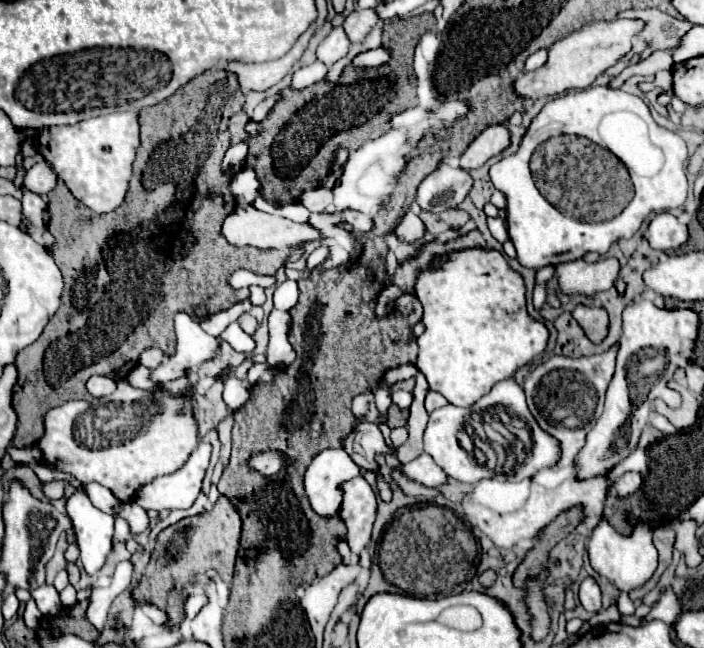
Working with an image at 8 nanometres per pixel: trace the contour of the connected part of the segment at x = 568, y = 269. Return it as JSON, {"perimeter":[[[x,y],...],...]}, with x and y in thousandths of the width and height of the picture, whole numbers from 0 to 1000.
{"perimeter":[[[858,398],[841,407],[830,401],[813,401],[804,407],[793,407],[790,417],[801,451],[841,457],[872,441],[881,420],[881,404],[875,398]]]}

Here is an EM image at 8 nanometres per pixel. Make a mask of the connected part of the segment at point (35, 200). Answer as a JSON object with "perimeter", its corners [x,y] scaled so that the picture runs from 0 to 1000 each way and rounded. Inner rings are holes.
{"perimeter":[[[37,296],[31,306],[31,327],[48,349],[65,349],[68,346],[68,327],[65,312],[45,296]]]}

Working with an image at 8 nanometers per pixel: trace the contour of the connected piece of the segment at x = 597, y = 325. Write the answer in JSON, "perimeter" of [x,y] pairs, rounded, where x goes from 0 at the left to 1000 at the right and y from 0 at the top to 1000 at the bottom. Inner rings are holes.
{"perimeter":[[[821,469],[815,475],[813,488],[821,494],[821,500],[830,506],[830,512],[835,515],[835,522],[841,528],[847,528],[847,531],[855,528],[855,522],[861,519],[861,503],[864,503],[864,485],[858,475]]]}

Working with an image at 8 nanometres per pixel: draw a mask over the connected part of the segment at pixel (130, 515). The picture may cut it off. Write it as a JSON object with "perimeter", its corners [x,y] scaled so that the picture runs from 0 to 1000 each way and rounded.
{"perimeter":[[[190,775],[173,778],[168,784],[168,793],[182,806],[185,824],[196,824],[196,821],[210,818],[210,796],[207,796],[207,790],[196,778],[190,778]]]}

